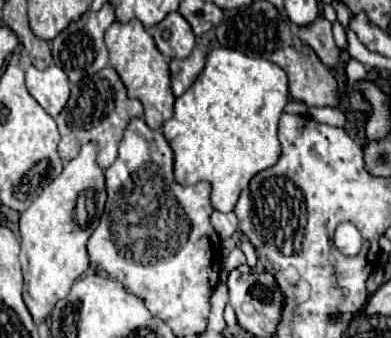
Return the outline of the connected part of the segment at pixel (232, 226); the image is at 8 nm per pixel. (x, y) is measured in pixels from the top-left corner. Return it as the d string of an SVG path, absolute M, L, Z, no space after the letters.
M214 211L212 217L210 217L216 233L222 237L222 239L228 239L236 233L238 229L238 219L234 213L222 213L222 211Z

